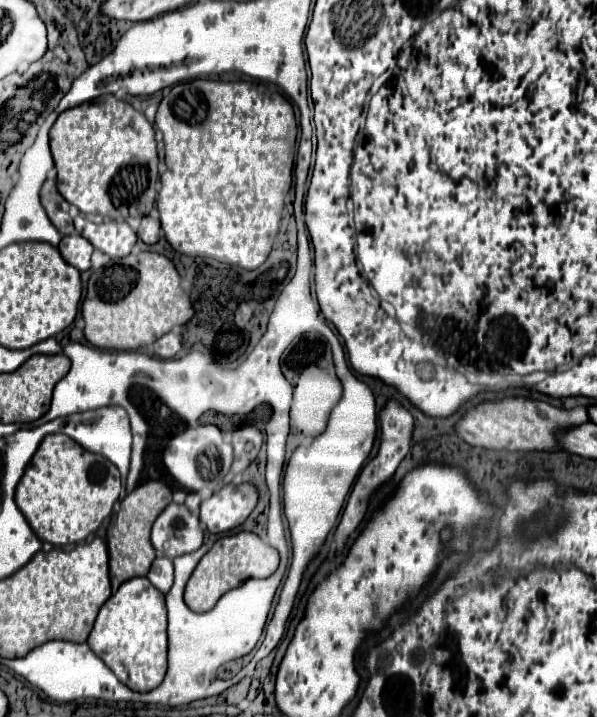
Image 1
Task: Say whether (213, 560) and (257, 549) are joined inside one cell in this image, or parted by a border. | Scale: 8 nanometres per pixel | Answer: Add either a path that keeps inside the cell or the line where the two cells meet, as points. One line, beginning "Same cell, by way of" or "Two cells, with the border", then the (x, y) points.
Same cell, by way of (248, 547)

